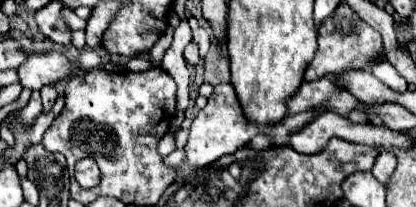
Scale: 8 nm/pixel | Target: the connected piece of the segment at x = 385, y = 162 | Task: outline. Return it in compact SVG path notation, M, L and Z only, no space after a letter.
M382 151L380 157L376 159L376 165L374 165L372 173L378 181L382 181L386 185L390 175L394 173L394 169L396 169L396 155L392 151Z

